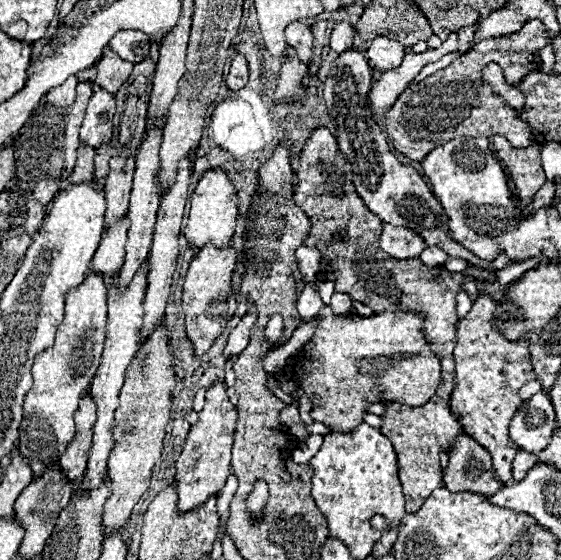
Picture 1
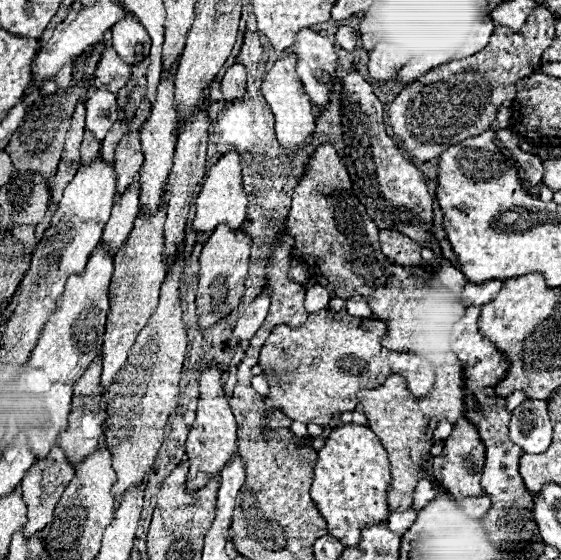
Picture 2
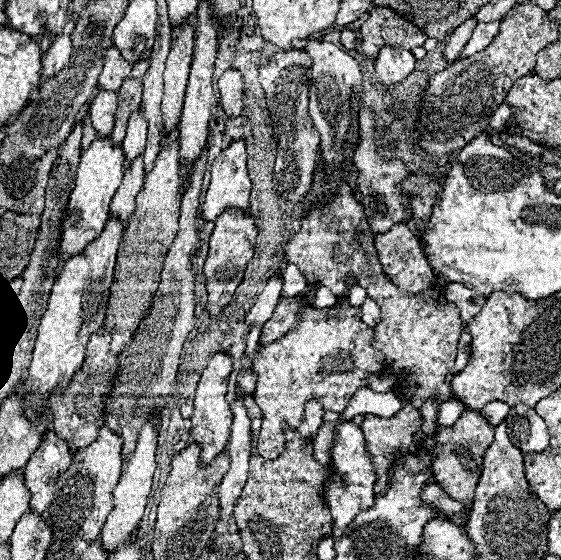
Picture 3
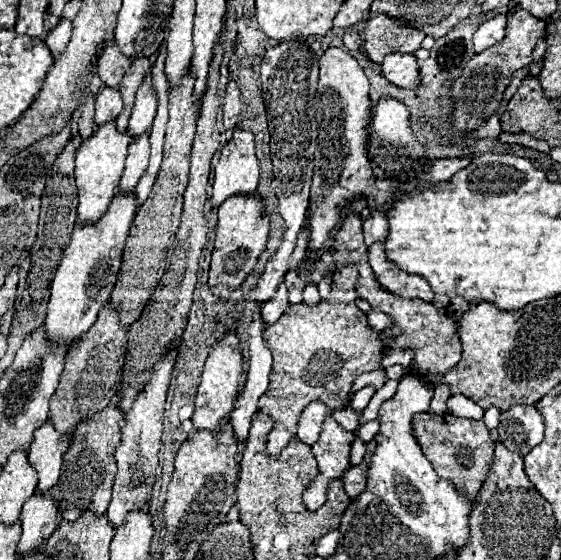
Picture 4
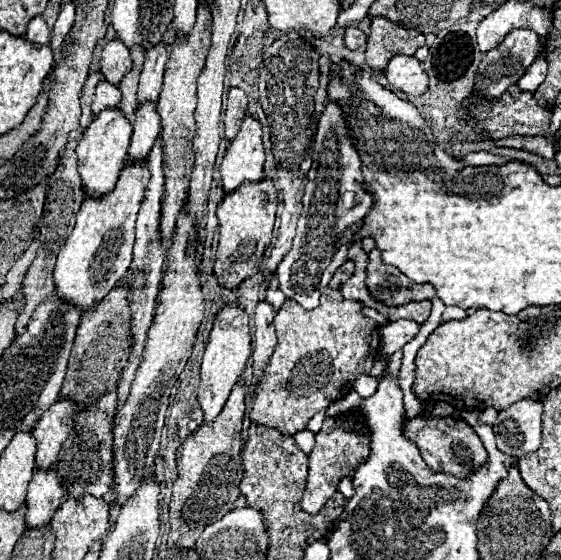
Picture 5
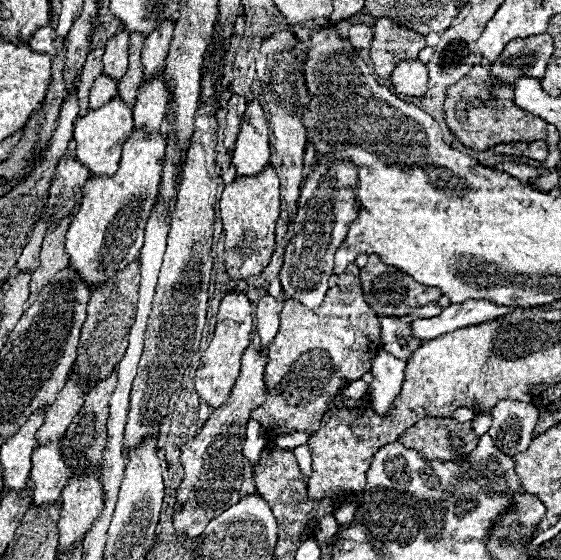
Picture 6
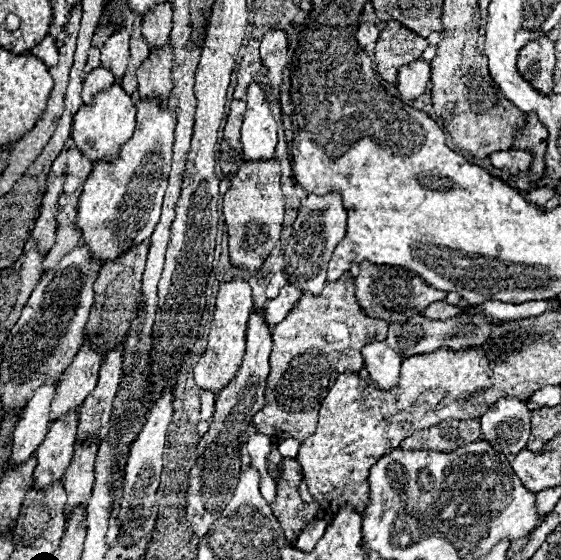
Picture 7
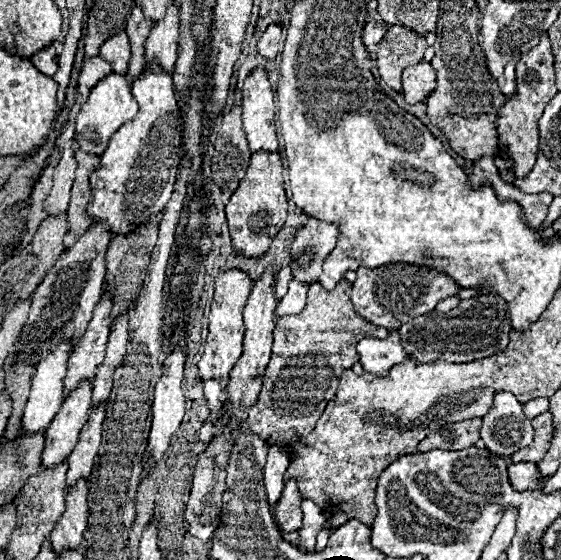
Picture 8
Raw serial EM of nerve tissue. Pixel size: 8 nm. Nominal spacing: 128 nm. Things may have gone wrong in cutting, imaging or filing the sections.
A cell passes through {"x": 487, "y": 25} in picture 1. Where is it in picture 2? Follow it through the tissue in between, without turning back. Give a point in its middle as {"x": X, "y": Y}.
{"x": 513, "y": 15}

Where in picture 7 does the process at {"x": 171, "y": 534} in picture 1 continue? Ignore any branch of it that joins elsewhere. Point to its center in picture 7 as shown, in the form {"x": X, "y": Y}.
{"x": 212, "y": 483}

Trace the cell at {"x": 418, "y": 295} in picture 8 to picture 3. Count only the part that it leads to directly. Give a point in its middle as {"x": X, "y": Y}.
{"x": 400, "y": 254}

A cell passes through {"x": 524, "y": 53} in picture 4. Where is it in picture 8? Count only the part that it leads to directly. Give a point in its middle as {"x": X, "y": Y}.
{"x": 518, "y": 134}

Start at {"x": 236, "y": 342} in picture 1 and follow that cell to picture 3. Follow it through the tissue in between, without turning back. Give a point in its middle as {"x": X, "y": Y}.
{"x": 265, "y": 307}

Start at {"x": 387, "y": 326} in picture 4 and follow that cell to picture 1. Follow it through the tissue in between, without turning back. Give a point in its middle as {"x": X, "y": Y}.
{"x": 341, "y": 303}

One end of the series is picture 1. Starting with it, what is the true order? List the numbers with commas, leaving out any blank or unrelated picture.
1, 2, 3, 4, 5, 6, 7, 8

